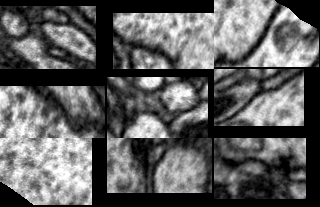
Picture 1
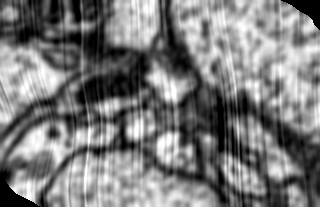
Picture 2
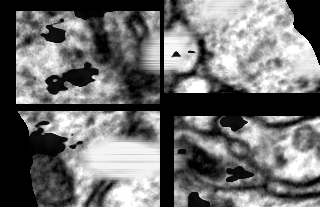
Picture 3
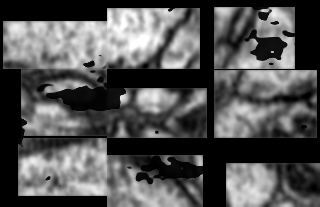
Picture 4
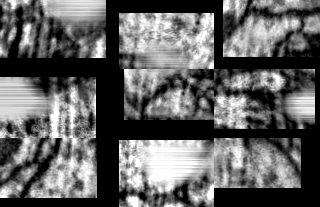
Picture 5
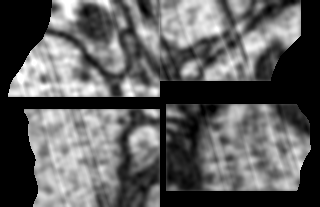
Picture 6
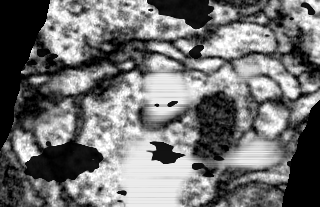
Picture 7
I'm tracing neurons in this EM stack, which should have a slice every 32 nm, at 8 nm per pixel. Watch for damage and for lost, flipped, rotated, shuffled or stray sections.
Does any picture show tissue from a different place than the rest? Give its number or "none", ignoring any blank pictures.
7

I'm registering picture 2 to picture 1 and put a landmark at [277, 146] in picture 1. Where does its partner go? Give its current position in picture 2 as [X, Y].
[27, 52]

